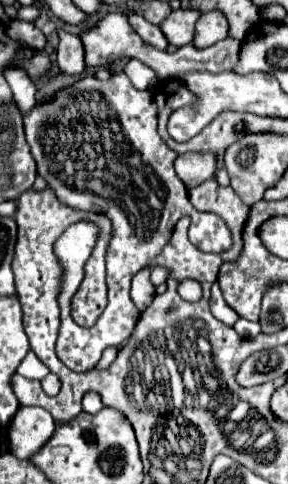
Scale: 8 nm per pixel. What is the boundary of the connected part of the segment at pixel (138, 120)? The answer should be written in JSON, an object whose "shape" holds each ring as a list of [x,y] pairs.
{"shape":[[[113,72],[107,82],[85,76],[73,86],[65,86],[51,100],[35,104],[23,118],[27,144],[31,146],[31,154],[37,162],[37,174],[47,182],[47,188],[55,192],[55,196],[75,208],[75,210],[91,210],[105,214],[113,224],[113,238],[109,242],[105,260],[107,260],[107,286],[109,286],[109,304],[95,326],[81,328],[71,318],[71,299],[77,292],[83,277],[78,277],[78,270],[65,270],[62,278],[61,292],[58,296],[61,324],[55,351],[59,360],[73,372],[85,372],[97,366],[103,348],[117,346],[129,338],[139,310],[135,308],[129,296],[131,278],[151,264],[151,260],[161,252],[161,248],[169,242],[169,236],[181,216],[193,212],[193,206],[187,198],[185,184],[177,178],[173,170],[173,162],[177,154],[163,144],[157,134],[157,106],[147,90],[137,90],[125,76],[125,72]]]}

